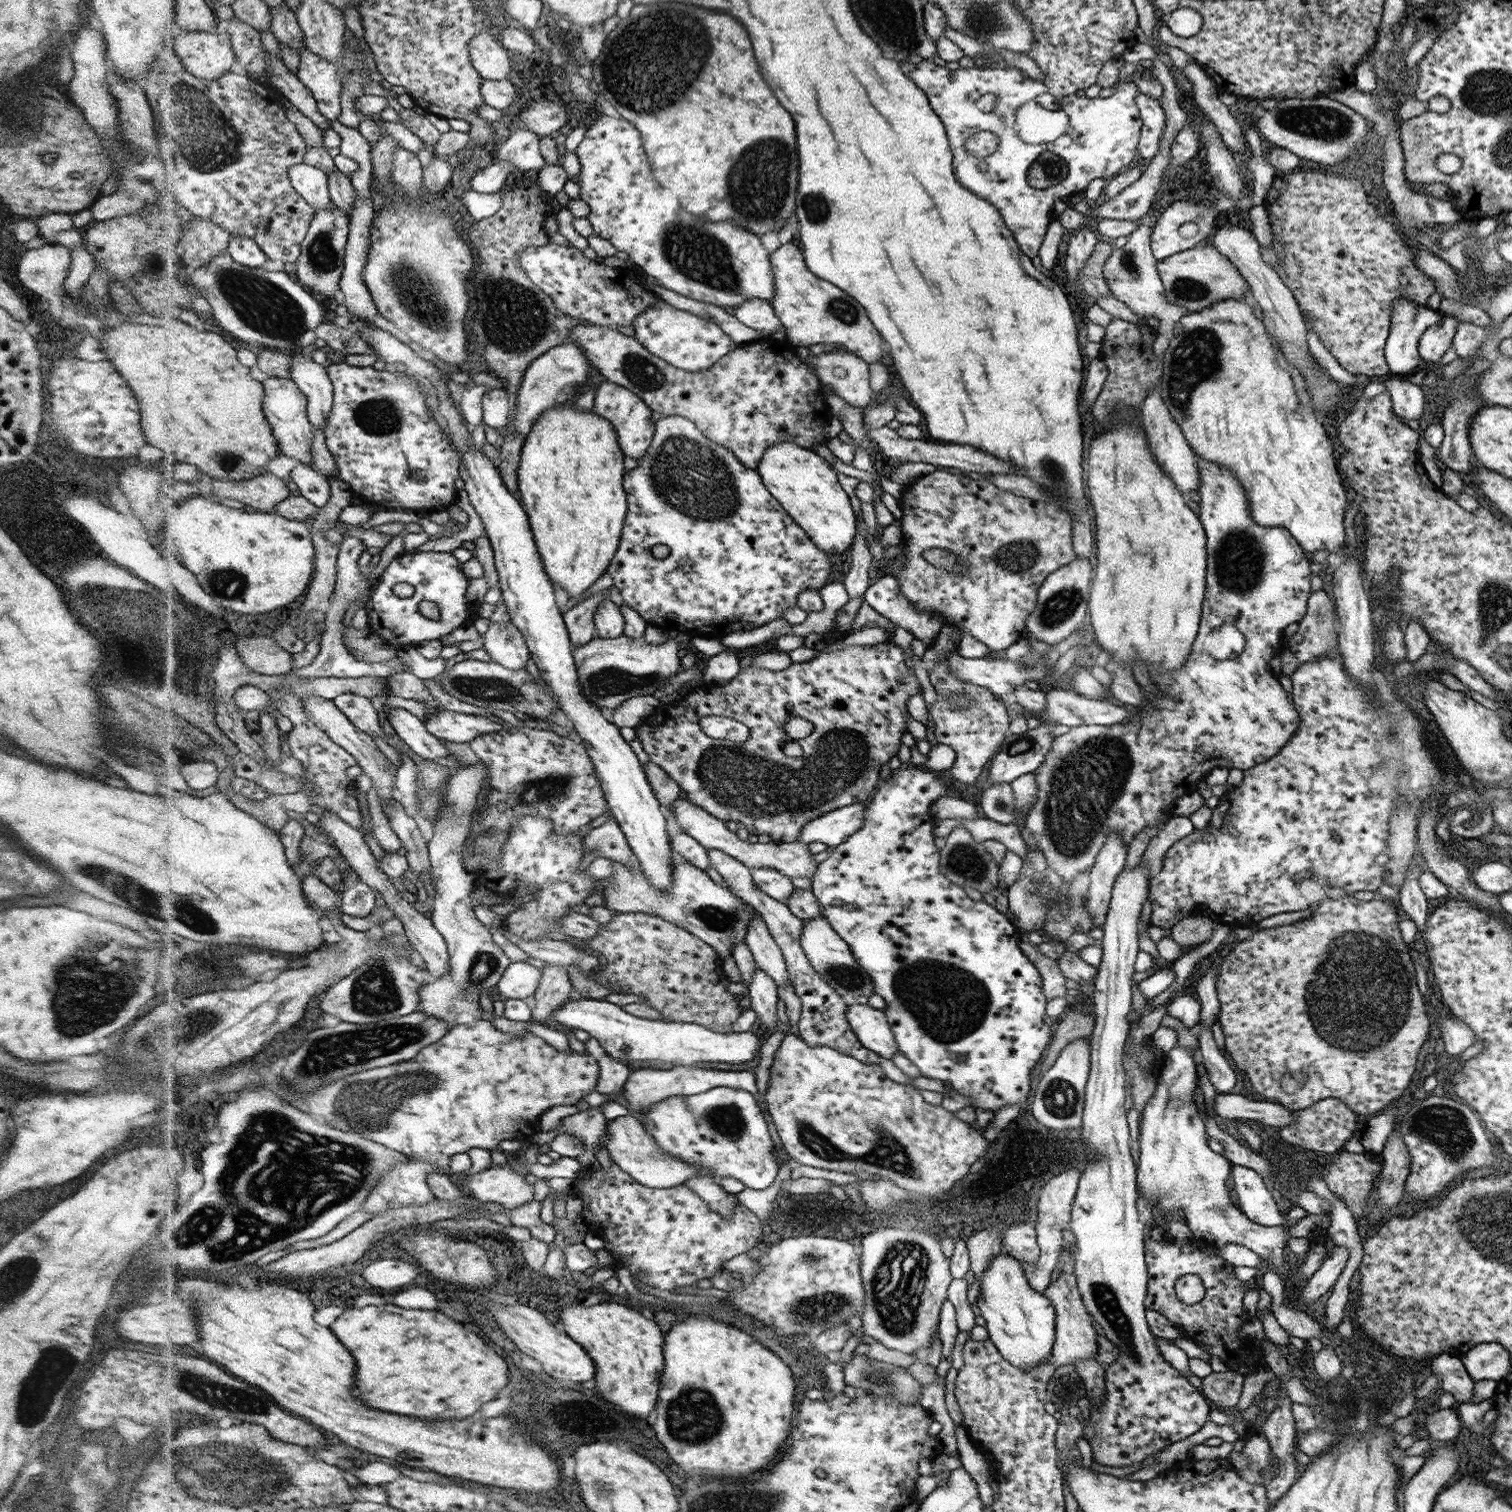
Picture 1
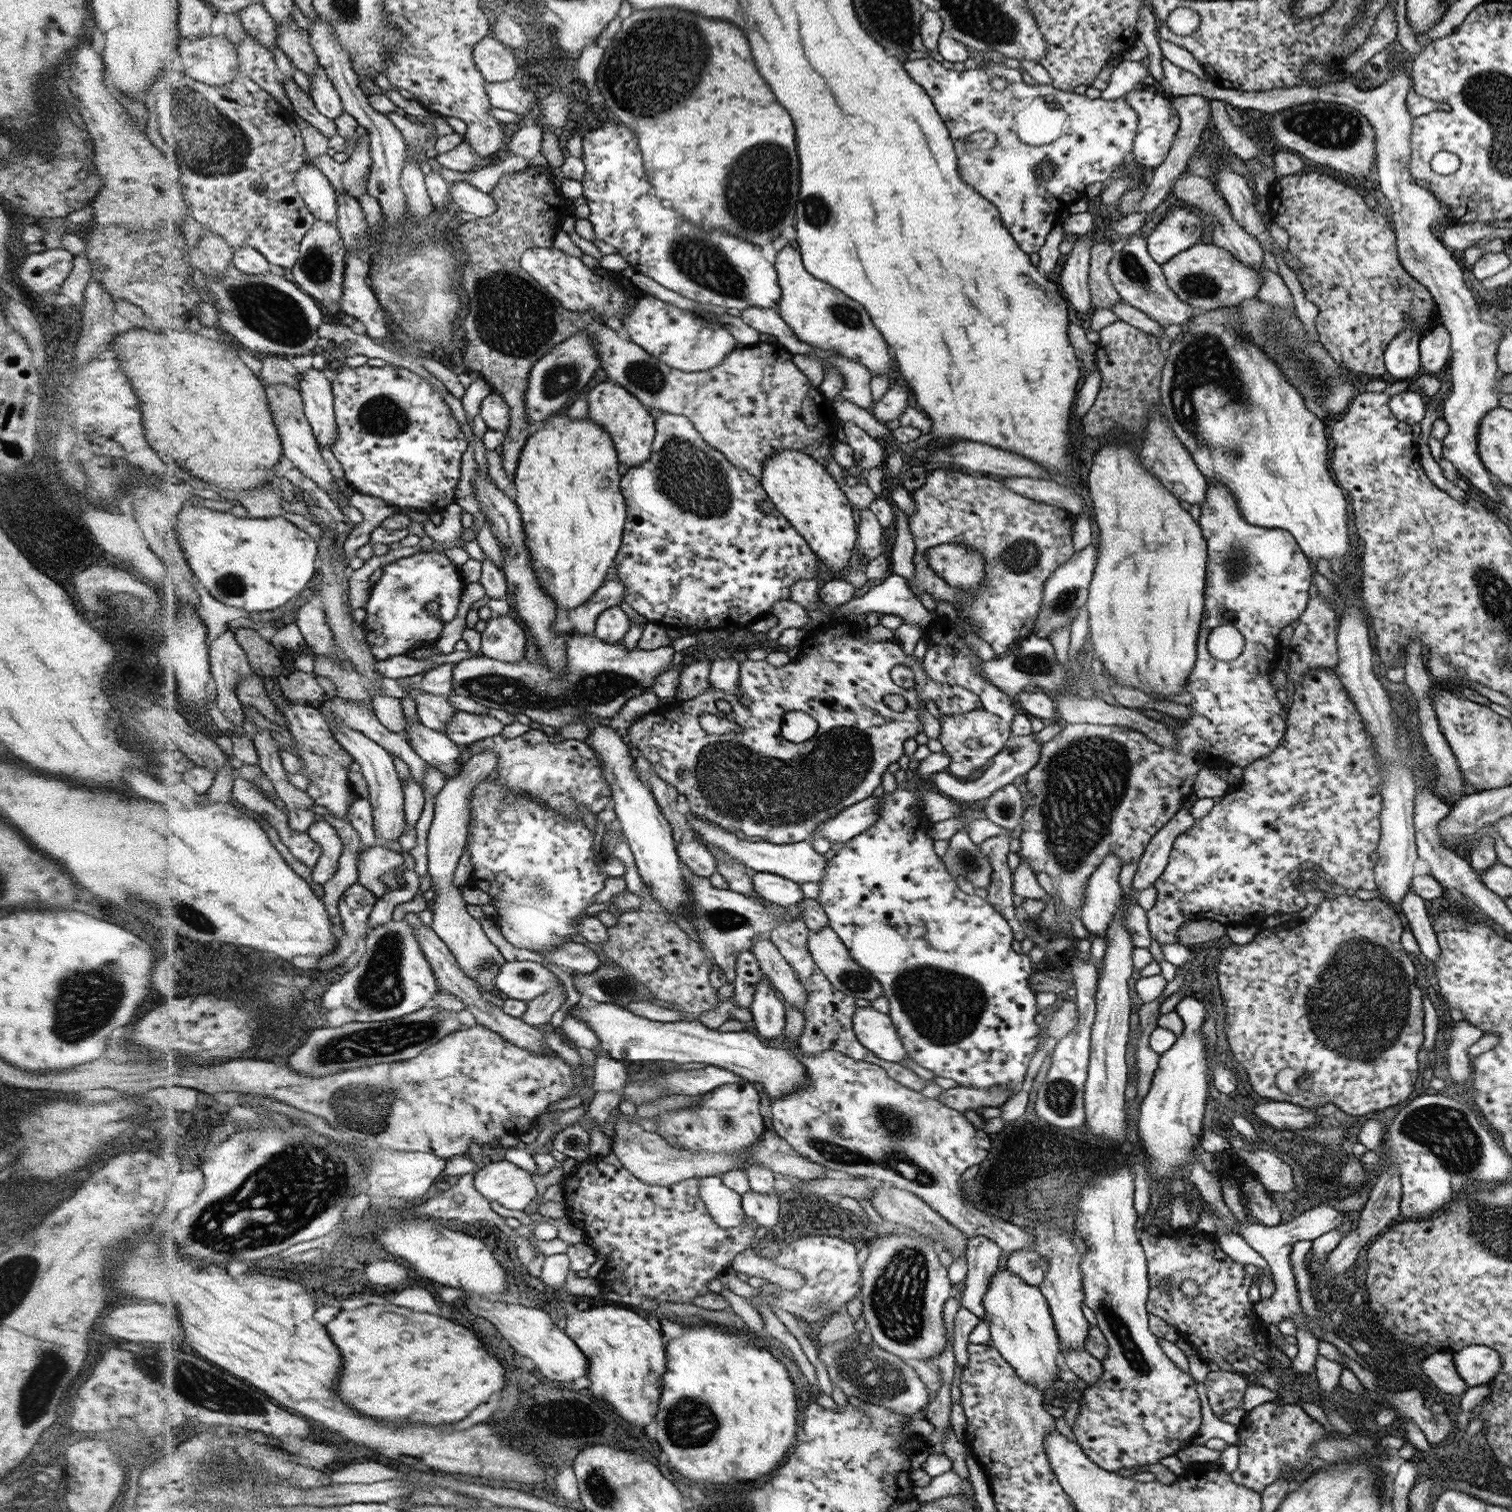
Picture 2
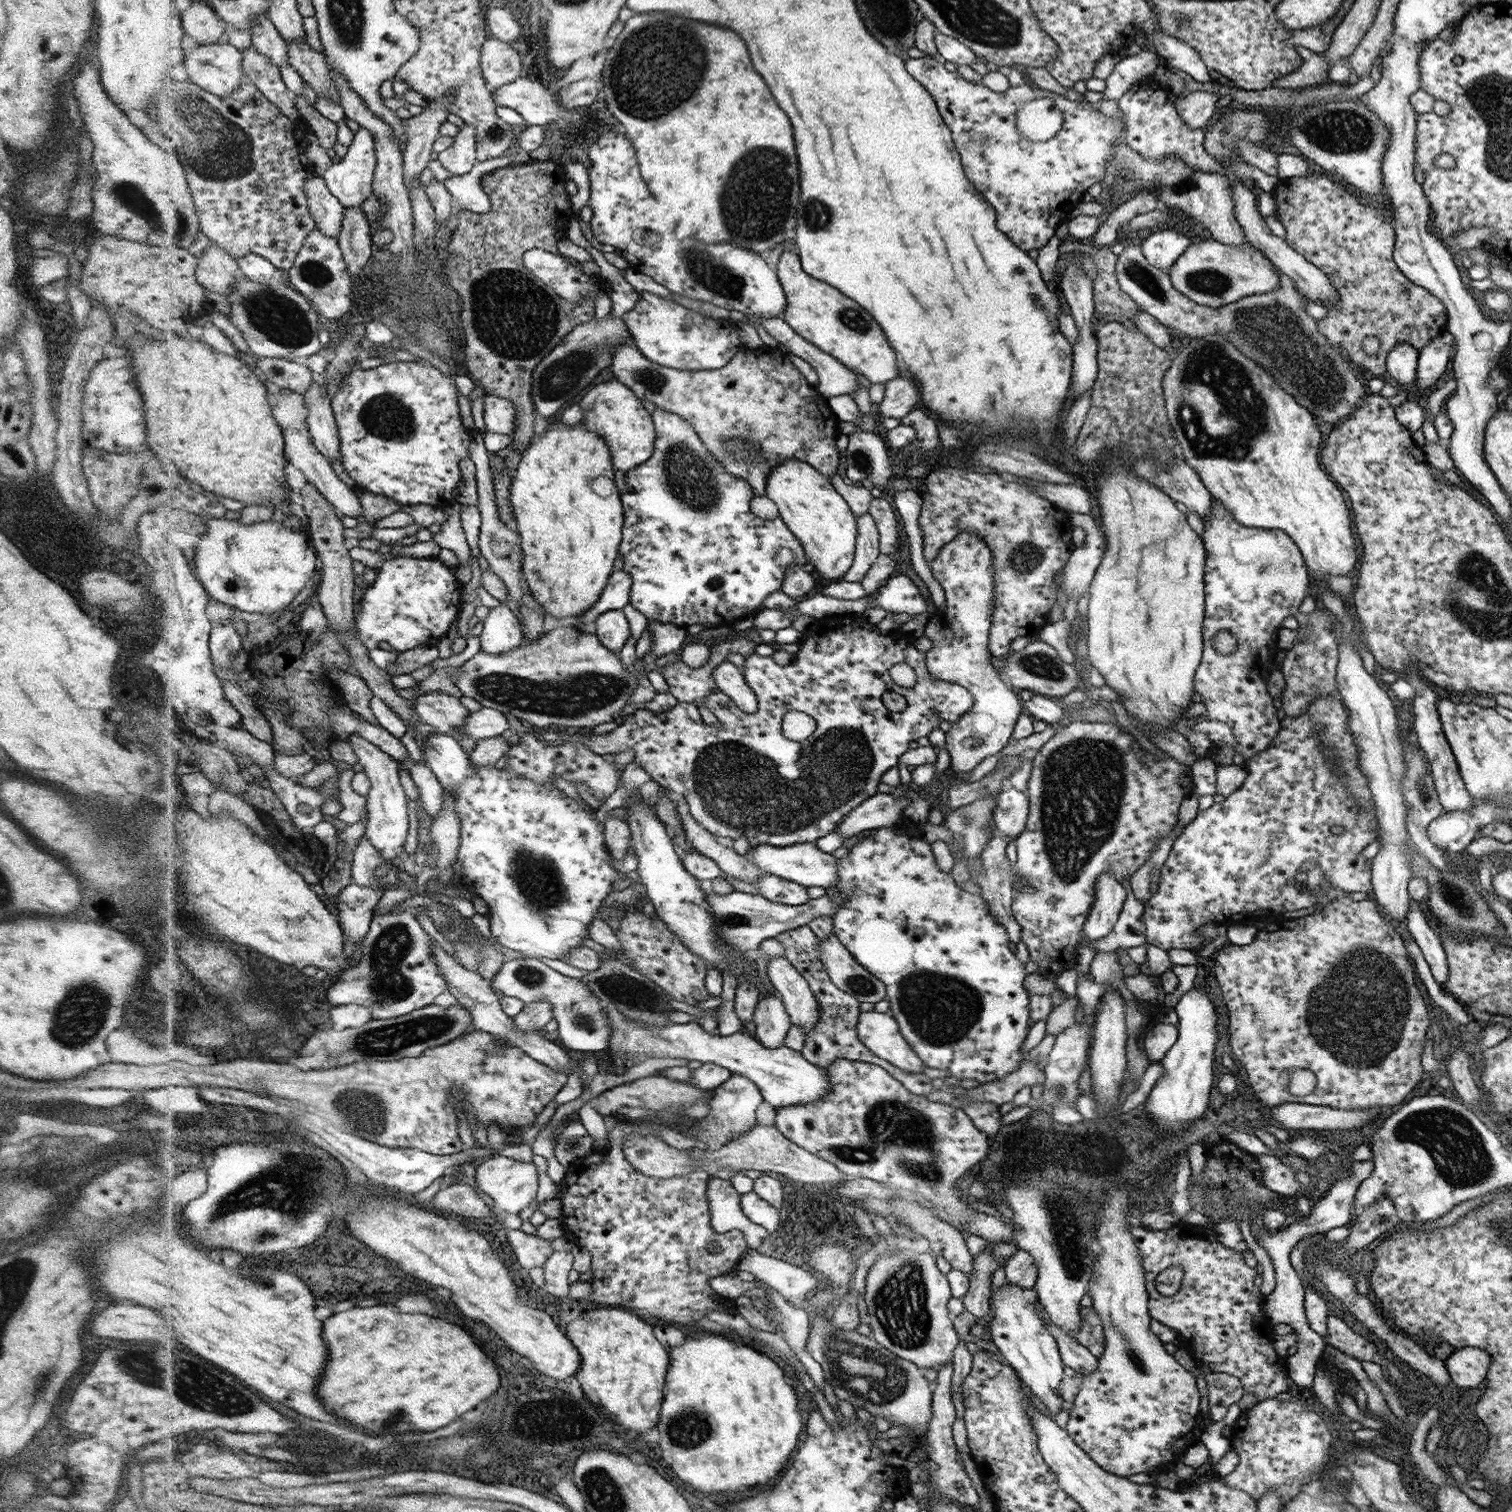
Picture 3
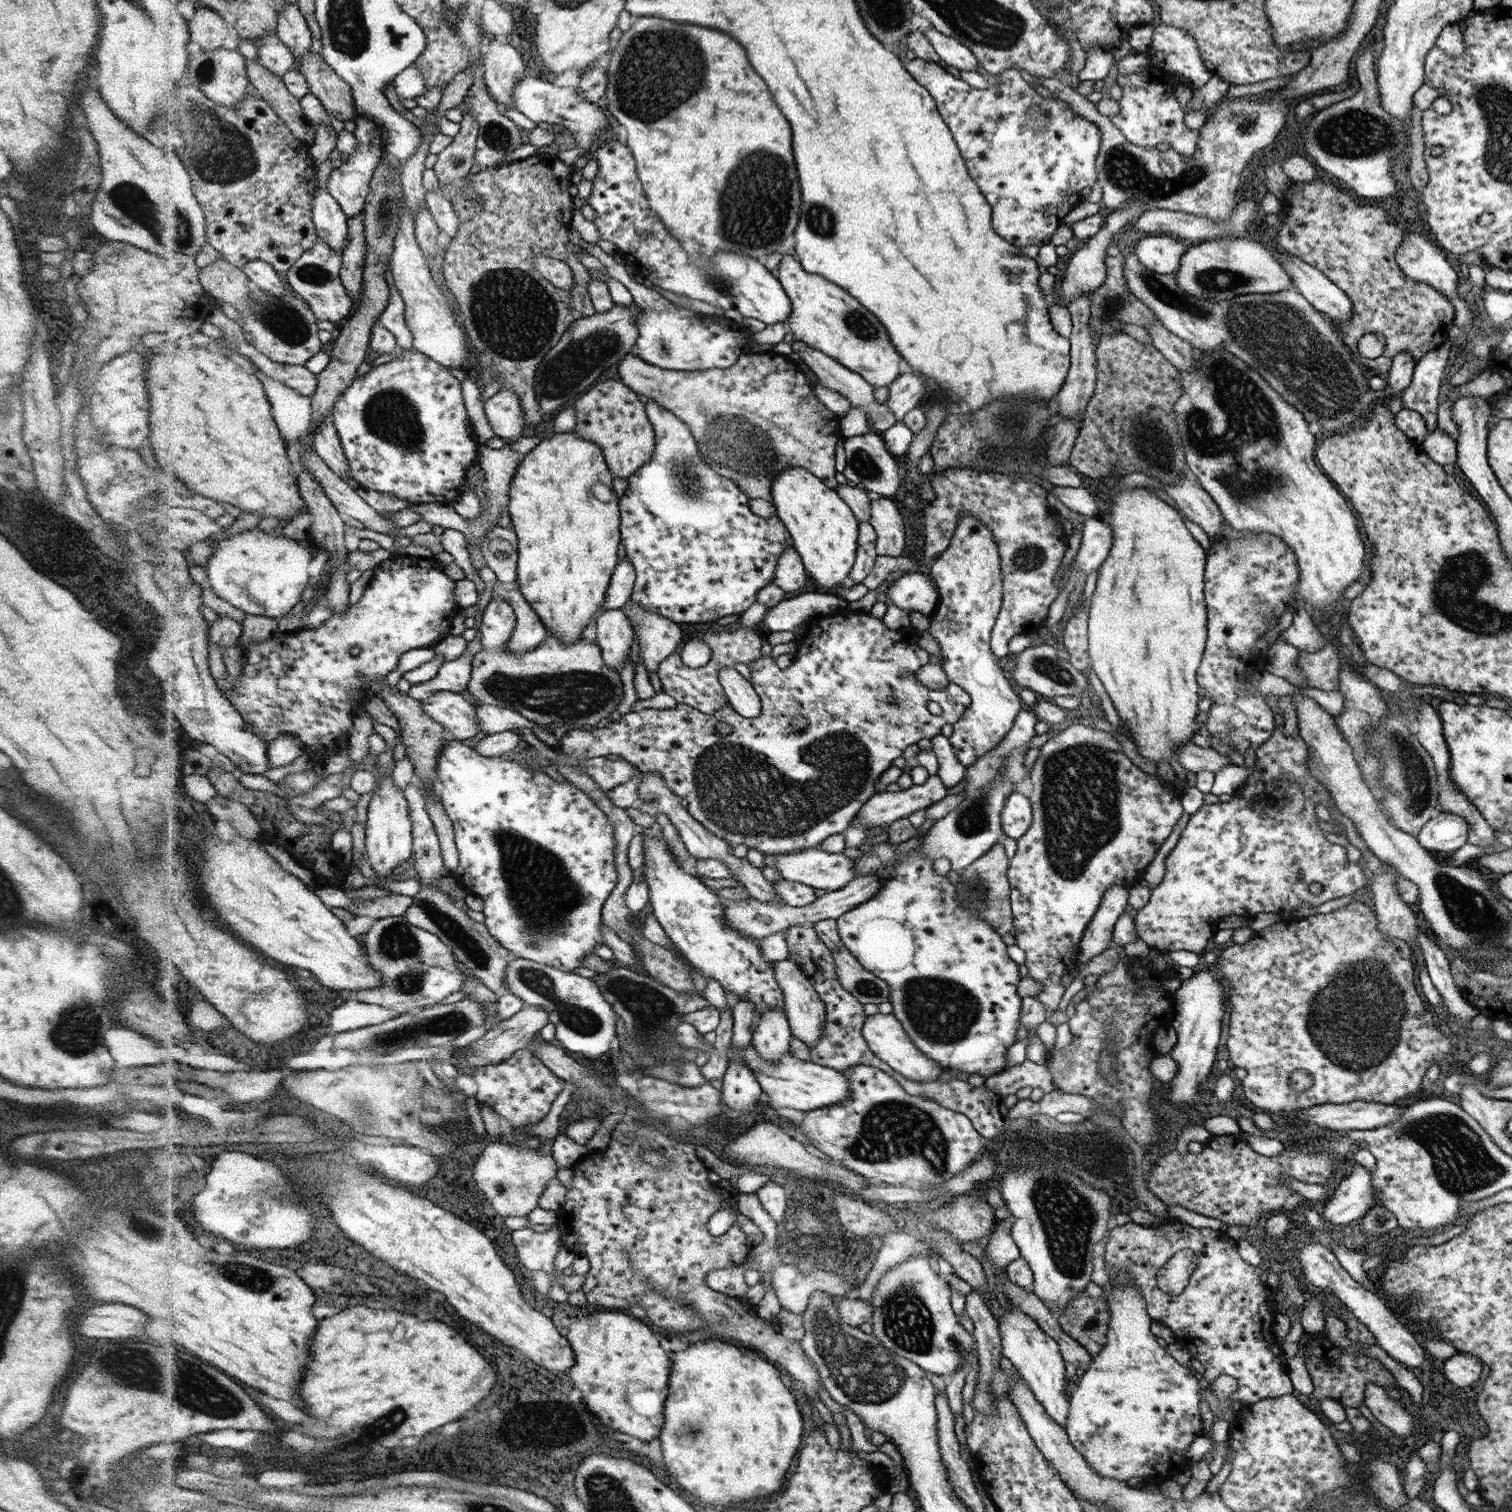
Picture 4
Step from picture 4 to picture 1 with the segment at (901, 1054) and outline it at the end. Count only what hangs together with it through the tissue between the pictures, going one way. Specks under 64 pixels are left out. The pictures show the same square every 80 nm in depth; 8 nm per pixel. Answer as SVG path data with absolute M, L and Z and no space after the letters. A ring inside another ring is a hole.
M852 1000L845 1015L852 1032L868 1050L879 1054L882 1059L892 1059L899 1051L891 1023L882 1009Z

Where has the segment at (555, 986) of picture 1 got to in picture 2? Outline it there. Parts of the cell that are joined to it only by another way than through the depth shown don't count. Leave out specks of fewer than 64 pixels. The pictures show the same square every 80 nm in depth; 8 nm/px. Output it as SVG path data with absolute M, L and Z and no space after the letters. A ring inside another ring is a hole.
M558 987L550 989L547 993L540 994L527 1003L526 1012L521 1016L526 1024L538 1027L539 1024L549 1022L552 1014L560 1010L560 1006L566 1000L566 989Z

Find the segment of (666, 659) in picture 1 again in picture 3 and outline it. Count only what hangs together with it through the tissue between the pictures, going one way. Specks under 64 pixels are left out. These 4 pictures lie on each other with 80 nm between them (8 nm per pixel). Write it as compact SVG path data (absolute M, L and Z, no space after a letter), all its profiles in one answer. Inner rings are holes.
M574 626L559 627L542 635L536 643L506 654L492 655L481 650L460 668L457 688L482 707L510 712L540 729L554 725L576 731L619 720L629 695L638 687L640 673L654 670L658 660L652 654L644 654L634 662L634 670L628 672L619 654L608 650L595 634L581 632Z

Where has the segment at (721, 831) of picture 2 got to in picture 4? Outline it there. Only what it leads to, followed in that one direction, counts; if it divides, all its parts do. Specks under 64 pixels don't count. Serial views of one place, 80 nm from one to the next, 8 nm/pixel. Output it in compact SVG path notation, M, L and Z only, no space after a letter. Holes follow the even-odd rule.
M807 848L781 855L764 855L764 867L770 866L778 870L784 879L792 882L802 882L812 888L823 888L827 891L840 890L848 882L858 876L855 861L840 854L828 854L820 848Z

